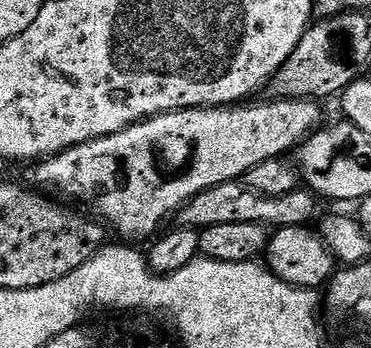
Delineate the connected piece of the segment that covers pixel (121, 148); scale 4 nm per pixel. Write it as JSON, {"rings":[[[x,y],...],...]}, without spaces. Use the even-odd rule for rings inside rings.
{"rings":[[[294,97],[291,99],[271,99],[271,100],[272,101],[264,101],[261,103],[261,105],[248,105],[252,103],[232,103],[232,104],[222,105],[219,107],[201,107],[199,109],[173,109],[171,113],[159,113],[159,115],[157,115],[156,117],[148,117],[144,121],[139,121],[139,123],[136,125],[131,125],[129,129],[123,129],[122,131],[118,131],[117,133],[114,133],[112,135],[106,135],[105,137],[96,137],[93,139],[93,141],[87,141],[86,143],[82,143],[81,145],[75,145],[74,147],[70,147],[69,149],[64,149],[62,150],[61,153],[55,153],[53,157],[46,157],[37,160],[35,164],[31,166],[31,168],[33,168],[32,177],[40,185],[49,185],[50,188],[57,189],[58,192],[65,193],[65,195],[68,197],[77,197],[77,199],[80,201],[96,201],[100,197],[100,209],[102,212],[104,212],[104,217],[105,217],[105,218],[103,217],[103,220],[107,222],[109,226],[111,226],[110,224],[112,224],[113,227],[116,228],[117,231],[120,232],[122,236],[124,236],[121,238],[132,239],[128,237],[148,237],[148,236],[150,236],[149,238],[151,238],[153,235],[159,234],[161,232],[160,224],[162,224],[163,221],[166,220],[167,217],[171,215],[171,213],[172,216],[179,214],[180,208],[182,208],[183,205],[186,204],[190,199],[194,199],[194,195],[198,195],[202,191],[206,191],[207,189],[209,189],[210,187],[214,187],[218,183],[226,183],[227,181],[234,181],[243,178],[246,174],[248,174],[249,171],[251,171],[251,169],[253,169],[253,167],[255,167],[255,165],[257,165],[258,163],[262,163],[263,161],[268,161],[272,157],[283,158],[285,154],[287,154],[284,153],[287,151],[287,149],[293,148],[292,150],[295,150],[297,146],[299,146],[301,142],[303,142],[305,138],[309,136],[309,134],[321,128],[322,125],[322,120],[320,121],[321,102],[319,100],[309,99],[306,97]]]}

